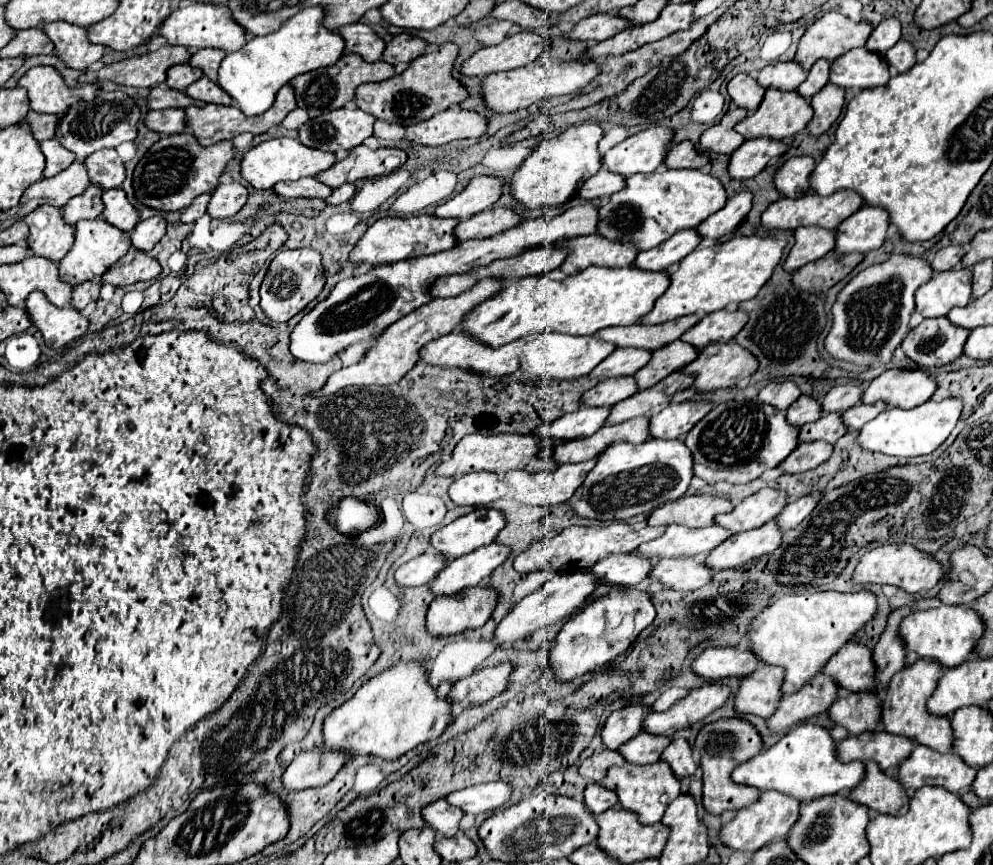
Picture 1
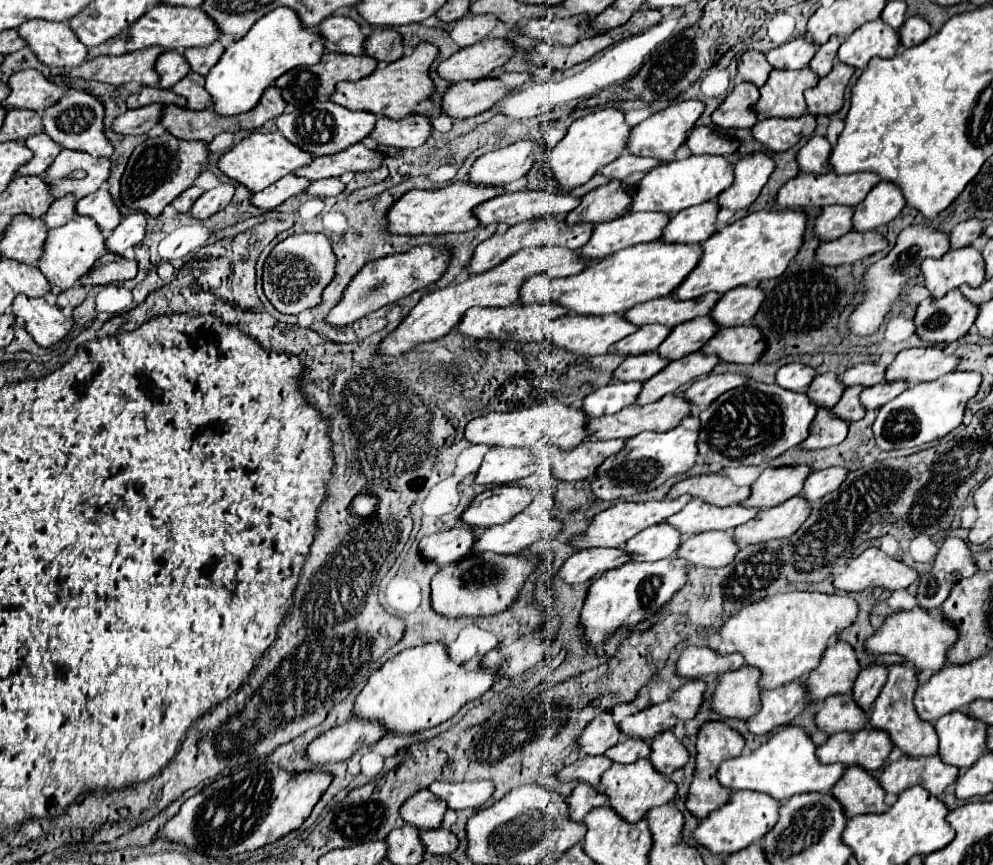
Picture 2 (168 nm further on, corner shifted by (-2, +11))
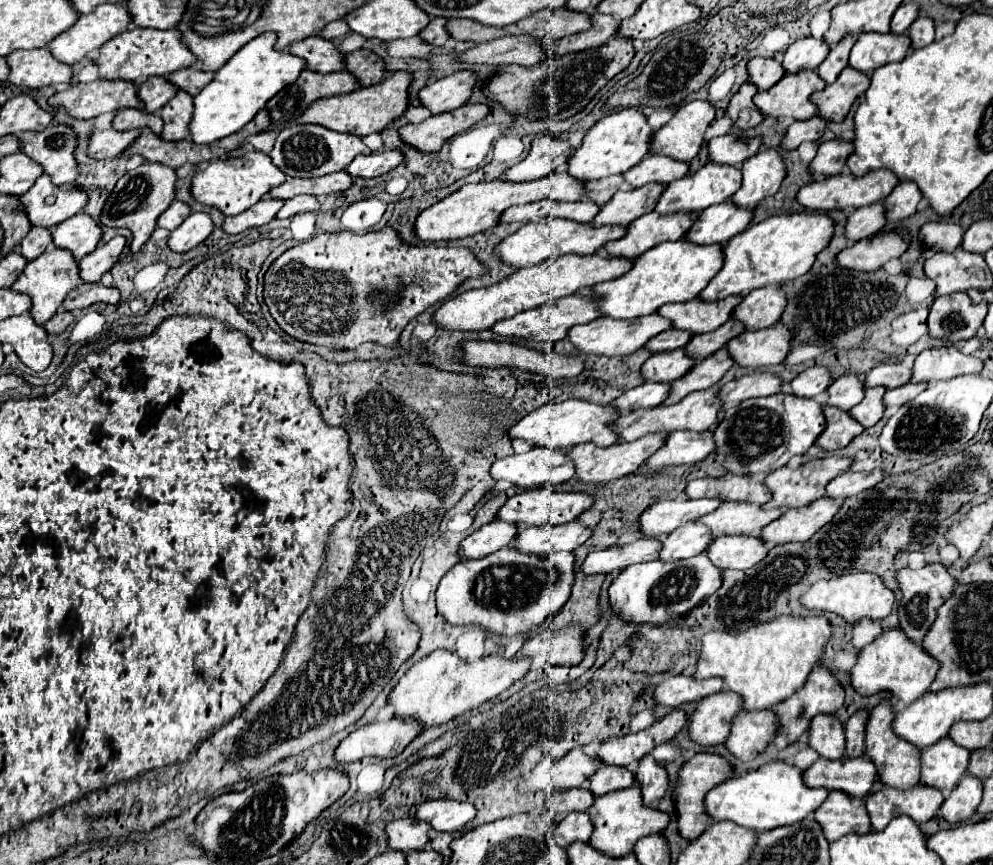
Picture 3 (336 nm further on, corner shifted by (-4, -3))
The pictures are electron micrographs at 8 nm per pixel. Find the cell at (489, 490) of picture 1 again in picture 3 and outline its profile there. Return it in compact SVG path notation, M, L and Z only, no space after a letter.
M532 448L524 454L512 454L508 458L500 458L490 468L492 478L508 480L512 486L518 488L540 488L540 486L556 486L574 476L572 462L566 458L566 452L552 452L552 448Z

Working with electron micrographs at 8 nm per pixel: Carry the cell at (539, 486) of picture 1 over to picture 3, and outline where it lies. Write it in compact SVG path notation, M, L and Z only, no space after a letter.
M656 434L656 436L644 436L636 442L624 442L624 444L612 444L608 448L596 448L596 444L582 444L576 446L572 450L568 450L568 458L574 462L576 468L576 478L580 482L592 482L592 484L600 484L600 482L610 482L622 476L628 476L636 470L636 466L640 466L652 452L656 452L656 448L660 448L660 444L664 444L664 436L666 434Z

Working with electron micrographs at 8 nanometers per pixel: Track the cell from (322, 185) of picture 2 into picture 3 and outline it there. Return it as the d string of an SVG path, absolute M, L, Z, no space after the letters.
M296 196L296 198L290 198L286 200L284 208L276 214L276 218L288 218L288 216L296 216L300 212L318 212L322 206L320 198L316 196Z

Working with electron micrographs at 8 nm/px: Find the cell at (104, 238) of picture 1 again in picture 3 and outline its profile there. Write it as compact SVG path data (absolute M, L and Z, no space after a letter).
M50 248L44 254L40 254L36 260L30 260L26 264L16 284L12 284L12 290L32 296L32 318L36 320L36 324L44 324L60 310L68 292L72 292L80 282L82 282L80 268L74 254L68 252L66 248Z

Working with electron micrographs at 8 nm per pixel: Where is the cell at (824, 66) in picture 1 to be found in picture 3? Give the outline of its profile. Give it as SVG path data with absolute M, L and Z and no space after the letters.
M846 36L844 40L840 40L840 44L836 44L836 48L830 48L830 54L826 56L826 60L818 66L818 76L826 82L826 84L832 84L838 74L846 68L848 64L848 54L854 46L856 38L854 36Z

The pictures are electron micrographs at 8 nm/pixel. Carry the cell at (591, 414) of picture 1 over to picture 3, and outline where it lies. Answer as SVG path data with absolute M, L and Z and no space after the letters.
M644 382L628 392L624 392L622 396L618 396L612 406L624 414L624 412L632 412L638 408L654 408L658 404L662 404L664 396L668 396L668 388L670 384L656 384L656 382Z

